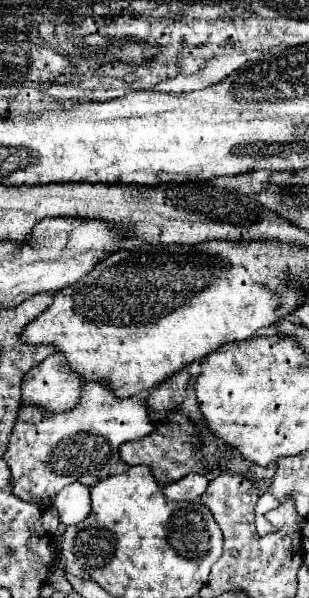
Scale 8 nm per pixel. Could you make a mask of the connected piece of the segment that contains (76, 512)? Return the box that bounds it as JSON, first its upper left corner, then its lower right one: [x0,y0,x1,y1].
[52,483,90,525]

